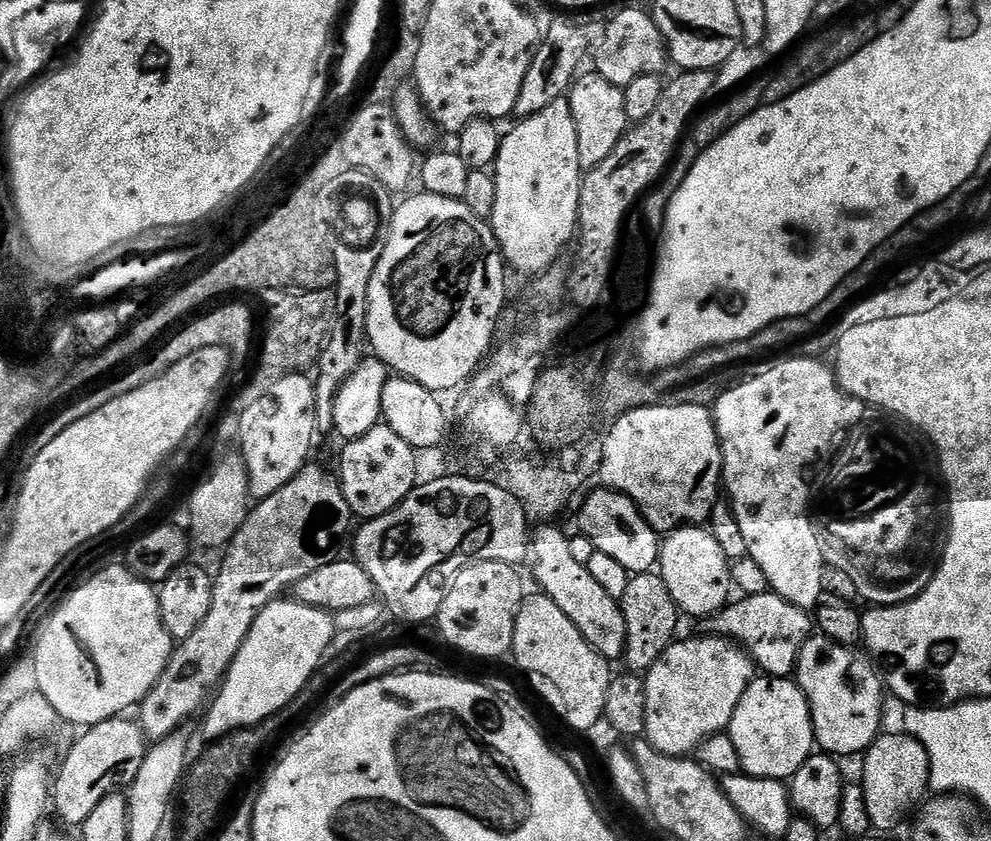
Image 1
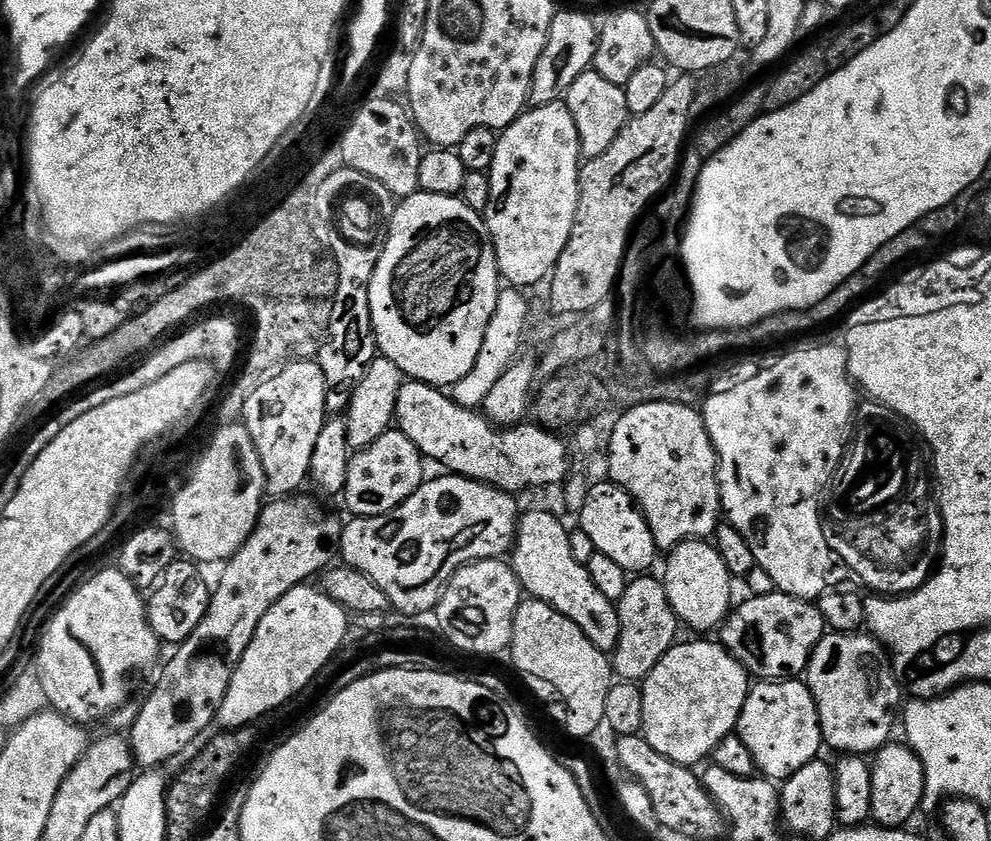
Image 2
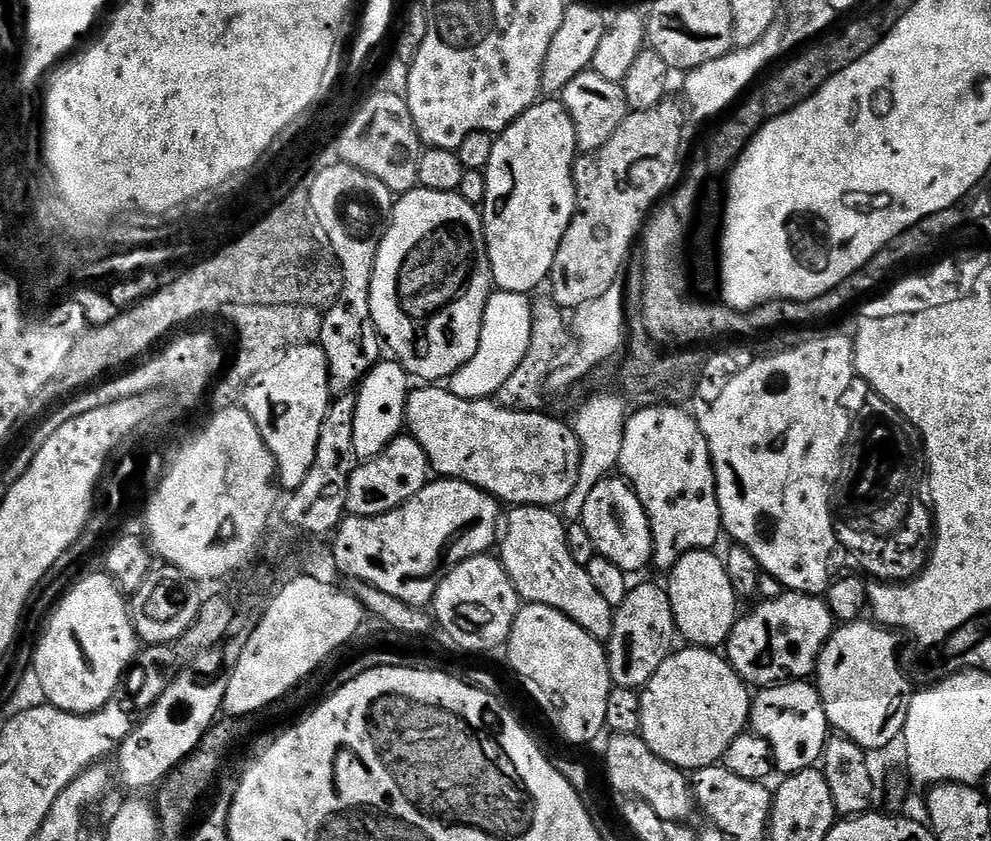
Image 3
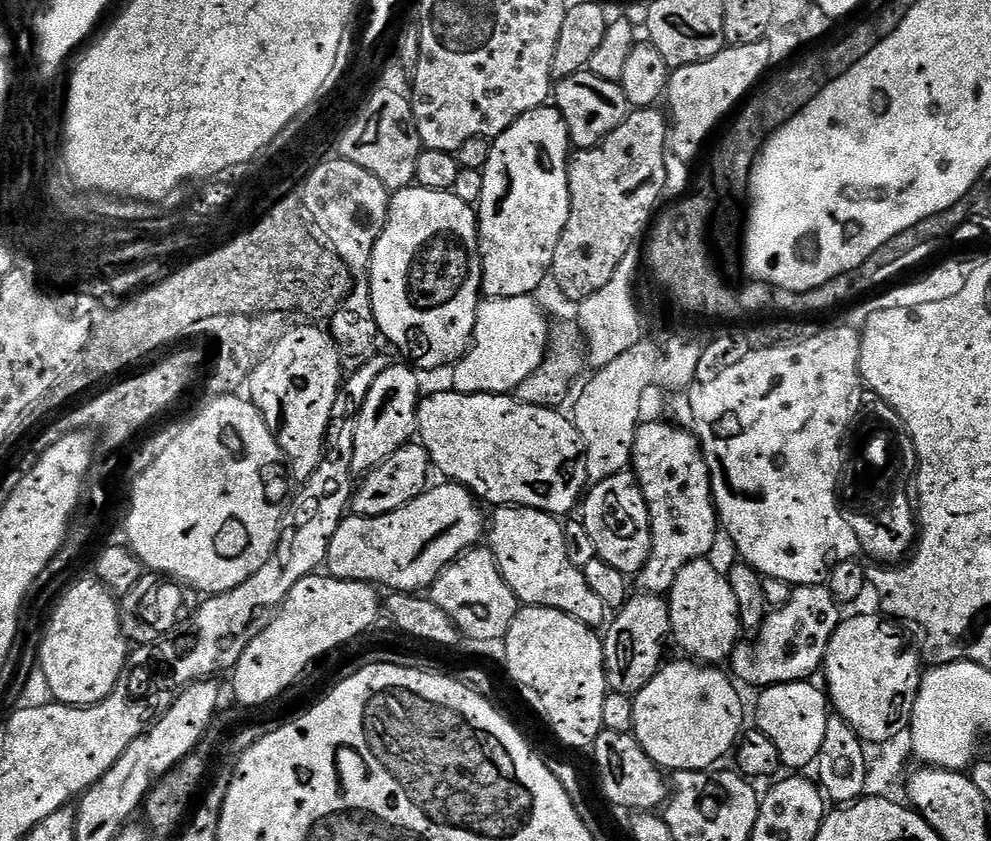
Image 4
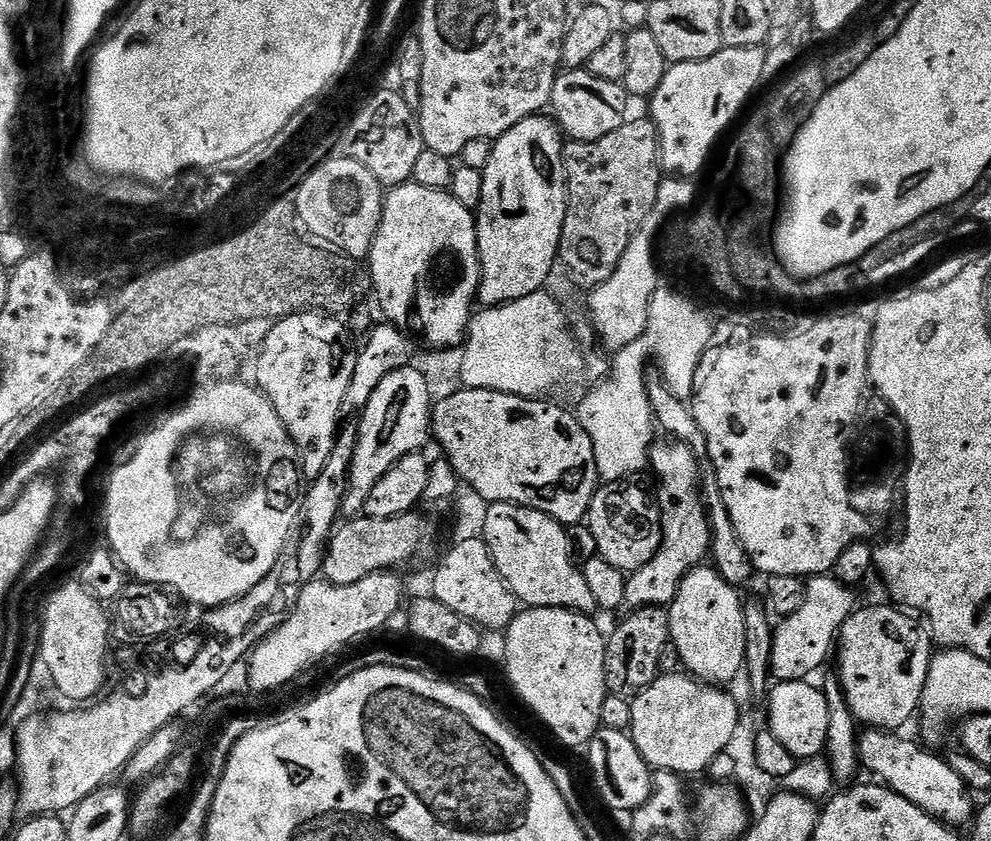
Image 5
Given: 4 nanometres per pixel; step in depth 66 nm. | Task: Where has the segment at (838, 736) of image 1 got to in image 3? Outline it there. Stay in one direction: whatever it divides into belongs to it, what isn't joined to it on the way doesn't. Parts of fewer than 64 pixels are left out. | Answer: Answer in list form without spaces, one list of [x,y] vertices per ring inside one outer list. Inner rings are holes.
[[[868,618],[844,622],[833,631],[832,637],[824,643],[816,660],[814,683],[822,698],[822,710],[826,710],[829,729],[833,733],[853,740],[865,750],[884,750],[901,739],[906,726],[908,703],[914,691],[909,673],[900,669],[900,656],[896,653],[895,631],[889,630]]]

